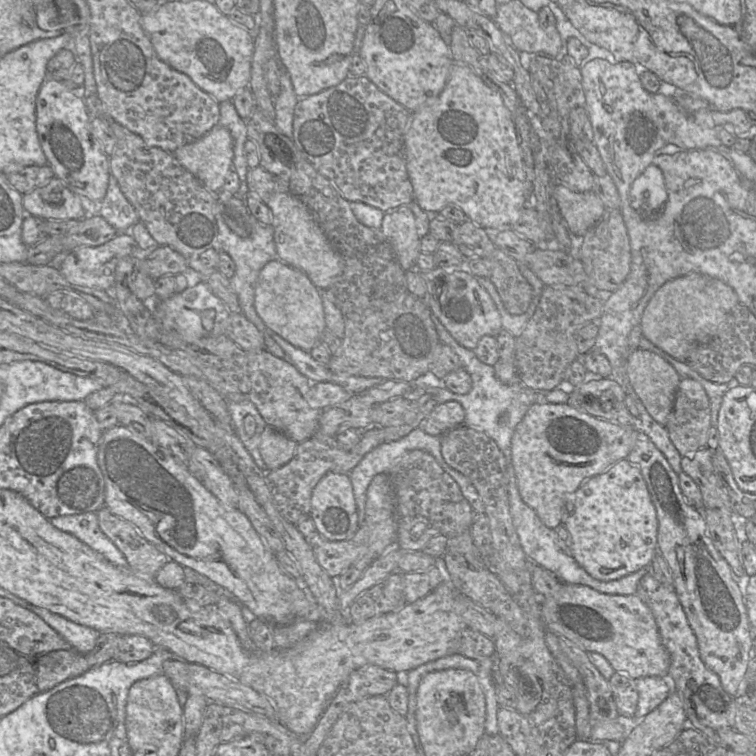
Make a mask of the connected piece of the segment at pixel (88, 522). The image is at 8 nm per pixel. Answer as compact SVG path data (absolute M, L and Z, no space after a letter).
M95 512L59 516L49 520L54 527L73 535L110 563L128 568L122 552L102 533Z

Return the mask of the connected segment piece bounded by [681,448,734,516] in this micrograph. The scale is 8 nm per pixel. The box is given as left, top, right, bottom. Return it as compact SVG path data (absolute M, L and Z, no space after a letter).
M702 448L681 458L681 468L698 486L704 508L721 509L733 515L729 496L713 466L713 450Z

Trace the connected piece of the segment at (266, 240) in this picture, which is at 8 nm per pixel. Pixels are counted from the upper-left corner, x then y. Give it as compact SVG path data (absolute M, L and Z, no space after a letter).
M216 193L217 197L217 217L216 217L216 223L218 228L218 241L220 243L221 251L226 252L230 255L232 260L235 263L235 273L232 278L230 278L231 286L234 290L234 292L237 295L239 305L241 307L242 313L245 315L245 317L252 322L256 328L263 333L264 336L264 344L265 349L267 349L271 354L278 358L286 359L286 354L283 351L283 349L279 346L278 343L276 343L271 337L270 337L270 330L266 327L265 323L262 321L262 319L259 317L255 310L254 306L254 295L255 295L255 286L256 282L259 276L259 273L261 269L270 261L278 260L278 255L276 252L275 242L274 242L274 229L272 225L266 225L263 223L260 223L259 221L255 221L255 226L253 229L253 233L247 237L247 238L241 238L237 234L235 234L224 222L222 216L220 215L220 206L218 204L218 195L219 193Z

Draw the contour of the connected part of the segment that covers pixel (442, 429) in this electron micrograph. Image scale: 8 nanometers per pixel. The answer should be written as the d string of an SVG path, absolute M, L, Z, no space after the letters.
M448 401L437 404L426 418L422 429L430 435L441 436L463 424L465 412L460 403Z

